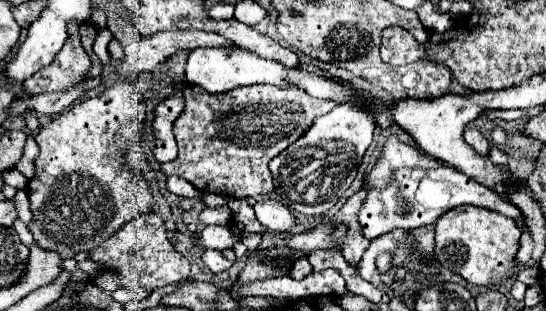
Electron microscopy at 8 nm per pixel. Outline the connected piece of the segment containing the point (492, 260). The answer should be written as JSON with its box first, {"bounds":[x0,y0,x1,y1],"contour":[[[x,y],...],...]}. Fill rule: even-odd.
{"bounds":[436,206,520,284],"contour":[[[458,206],[436,220],[436,260],[460,274],[470,284],[500,284],[514,274],[514,256],[518,252],[520,228],[508,216],[478,208]]]}

